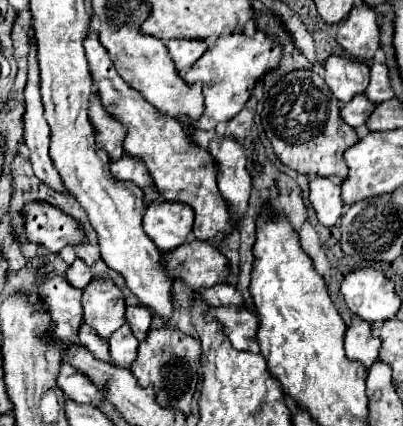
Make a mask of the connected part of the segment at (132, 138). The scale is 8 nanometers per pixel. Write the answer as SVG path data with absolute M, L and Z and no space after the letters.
M94 31L88 33L84 47L86 47L86 57L90 63L92 77L96 81L96 91L102 103L128 129L124 139L124 151L134 157L142 157L154 179L158 193L166 201L180 201L194 209L196 219L194 219L192 233L196 235L196 239L212 241L218 239L218 235L228 237L234 231L234 225L232 225L230 211L226 209L228 203L222 199L218 191L218 167L212 155L202 145L190 139L190 133L184 129L180 121L176 121L170 115L158 113L154 105L144 101L144 97L138 91L134 91L130 85L126 85L126 81L122 81L122 77L116 73L114 63L110 61L106 49L102 47Z

